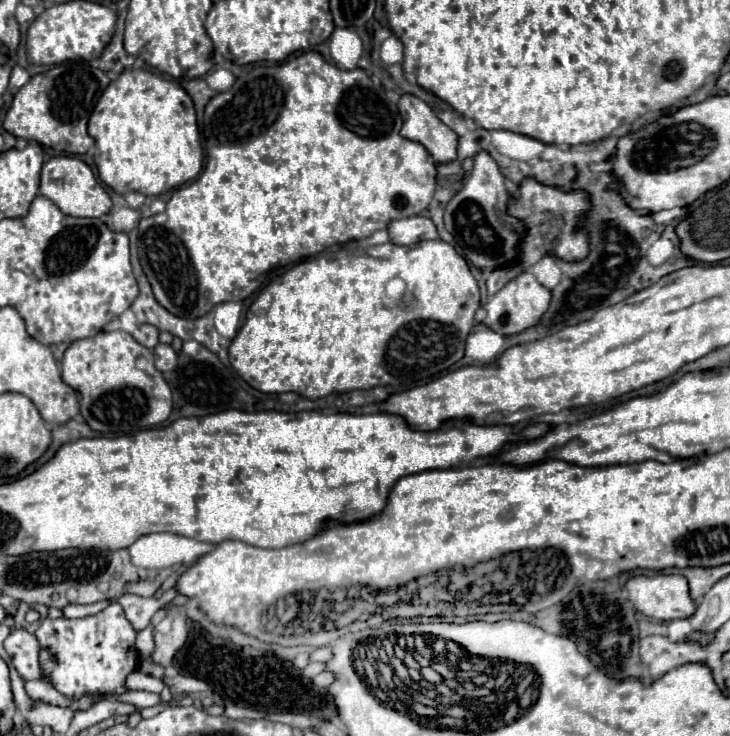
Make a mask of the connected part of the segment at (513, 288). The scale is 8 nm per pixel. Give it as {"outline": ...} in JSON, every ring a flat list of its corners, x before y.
{"outline":[[522,272,484,304,486,318,482,320,482,324,488,326,490,330,502,334,502,336,520,334,520,332,524,332,540,322,540,318,544,316,544,312,550,306,550,300,552,300,552,292,546,286,542,286,534,274]]}

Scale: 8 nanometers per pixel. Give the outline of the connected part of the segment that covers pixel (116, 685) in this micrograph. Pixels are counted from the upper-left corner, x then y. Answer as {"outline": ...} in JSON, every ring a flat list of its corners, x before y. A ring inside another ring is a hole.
{"outline":[[116,602,86,618,44,618,36,630,36,638,42,646,50,648,40,654,40,662,44,664,52,686,70,698,78,698,86,692,124,692,124,678,136,670,138,664,138,652,134,646,136,632,126,620,122,606],[50,654,56,654,58,660,52,662]]}

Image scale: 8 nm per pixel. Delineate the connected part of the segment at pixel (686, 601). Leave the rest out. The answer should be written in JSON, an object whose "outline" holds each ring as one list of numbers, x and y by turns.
{"outline":[[658,574,652,578,636,576,626,582,626,590,636,610,654,620,682,620,692,618,696,612,688,580,680,574]]}

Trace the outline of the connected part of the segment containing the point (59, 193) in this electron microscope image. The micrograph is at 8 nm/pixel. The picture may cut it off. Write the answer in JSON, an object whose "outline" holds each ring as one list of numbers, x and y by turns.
{"outline":[[56,156,42,166,40,194,52,200,64,214,78,218,100,218,112,208,112,200,104,186,96,180,92,168,72,156]]}

